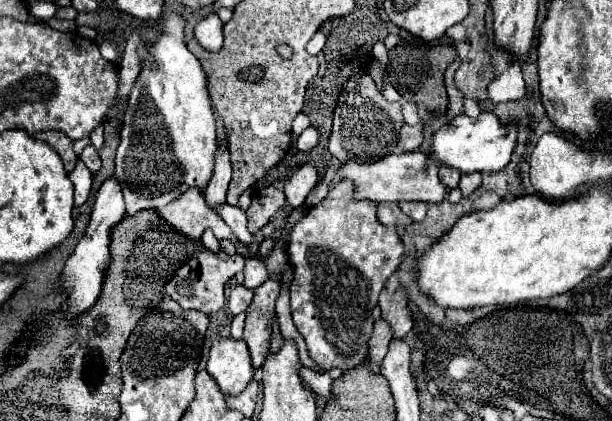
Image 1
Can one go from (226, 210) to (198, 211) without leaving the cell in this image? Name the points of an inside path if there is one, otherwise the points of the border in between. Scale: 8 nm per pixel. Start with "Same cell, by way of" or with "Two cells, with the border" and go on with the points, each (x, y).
Two cells, with the border (215, 211), (231, 228), (231, 231), (238, 237), (238, 240), (249, 246)

